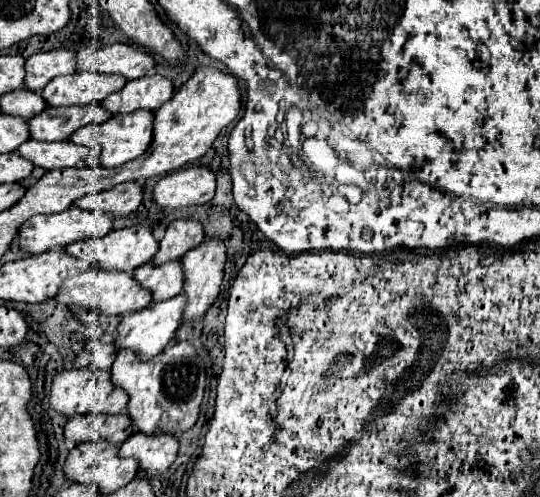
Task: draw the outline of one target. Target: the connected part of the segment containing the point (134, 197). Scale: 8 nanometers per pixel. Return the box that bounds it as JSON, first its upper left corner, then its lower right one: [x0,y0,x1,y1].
[75,181,143,217]

